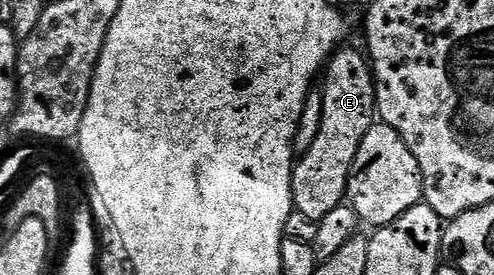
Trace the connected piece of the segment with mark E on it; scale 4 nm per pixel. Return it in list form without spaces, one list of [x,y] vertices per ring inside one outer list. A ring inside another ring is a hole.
[[[344,49],[333,52],[323,74],[321,127],[317,138],[308,151],[295,162],[292,170],[292,204],[295,212],[300,213],[311,223],[319,223],[323,217],[330,215],[339,205],[345,204],[348,191],[348,176],[352,170],[354,159],[358,155],[358,147],[362,147],[362,139],[366,131],[370,131],[377,120],[376,112],[376,79],[369,58],[356,49]]]

